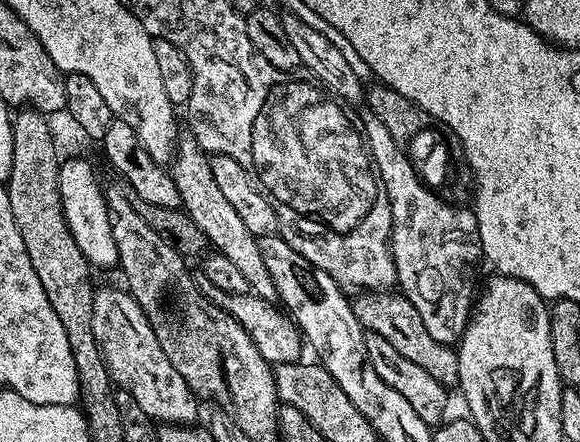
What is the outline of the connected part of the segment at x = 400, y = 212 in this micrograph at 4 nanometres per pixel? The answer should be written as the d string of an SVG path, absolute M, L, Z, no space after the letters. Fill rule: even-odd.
M368 108L362 111L359 125L367 139L369 157L373 160L373 169L377 171L379 185L387 188L387 200L393 221L393 230L389 233L389 251L393 253L400 293L404 294L407 300L411 300L411 304L415 304L415 312L419 312L427 332L435 340L439 340L439 344L456 347L465 335L465 327L469 324L475 305L473 277L477 274L477 261L480 263L483 258L477 215L464 205L454 204L444 197L441 199L441 194L436 189L430 189L422 181L415 162L413 164L407 156L407 150L400 147L391 133L387 132L387 127L379 120L379 116Z

